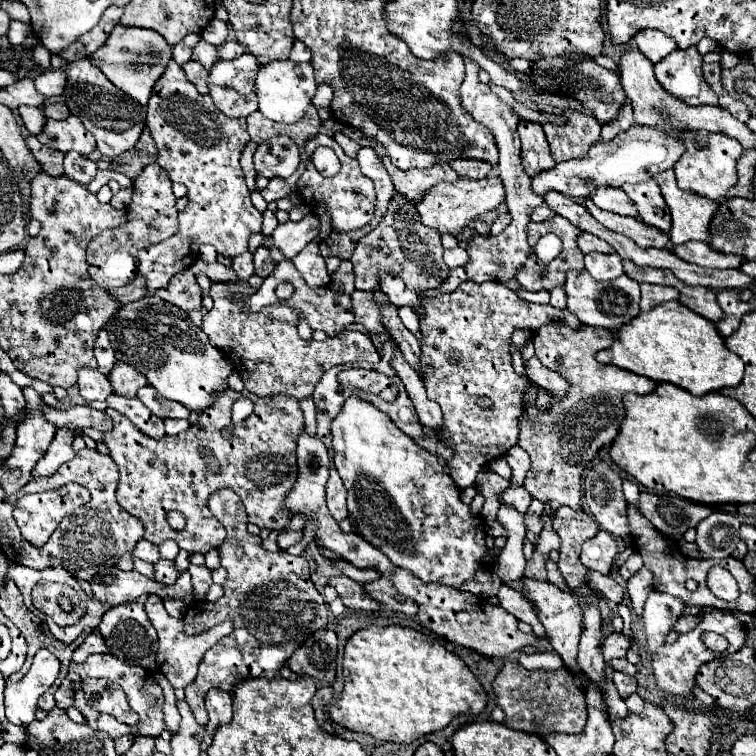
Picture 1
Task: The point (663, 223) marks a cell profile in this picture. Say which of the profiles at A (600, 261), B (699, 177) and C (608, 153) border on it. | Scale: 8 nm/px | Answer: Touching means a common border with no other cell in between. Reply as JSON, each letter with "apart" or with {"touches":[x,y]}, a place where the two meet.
{"A":"apart","B":"apart","C":{"touches":[635,183]}}

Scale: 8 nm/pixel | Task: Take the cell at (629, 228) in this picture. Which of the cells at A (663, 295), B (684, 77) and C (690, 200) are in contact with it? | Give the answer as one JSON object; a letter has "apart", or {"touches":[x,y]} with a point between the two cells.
{"A":"apart","B":"apart","C":{"touches":[669,238]}}

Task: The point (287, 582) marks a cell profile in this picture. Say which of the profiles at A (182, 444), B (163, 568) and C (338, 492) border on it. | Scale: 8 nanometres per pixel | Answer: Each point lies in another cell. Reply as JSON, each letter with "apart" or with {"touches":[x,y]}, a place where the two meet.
{"A":{"touches":[218,519]},"B":"apart","C":"apart"}

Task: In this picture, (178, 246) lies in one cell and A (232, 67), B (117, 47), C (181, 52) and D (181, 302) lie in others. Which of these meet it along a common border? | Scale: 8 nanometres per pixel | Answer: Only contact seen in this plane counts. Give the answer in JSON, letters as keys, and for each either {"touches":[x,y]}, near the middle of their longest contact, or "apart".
{"A":{"touches":[222,111]},"B":{"touches":[155,81]},"C":{"touches":[176,62]},"D":{"touches":[169,281]}}

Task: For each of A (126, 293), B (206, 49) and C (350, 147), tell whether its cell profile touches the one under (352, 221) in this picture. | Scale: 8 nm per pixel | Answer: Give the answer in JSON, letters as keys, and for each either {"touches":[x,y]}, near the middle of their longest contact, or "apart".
{"A":"apart","B":"apart","C":{"touches":[342,148]}}

